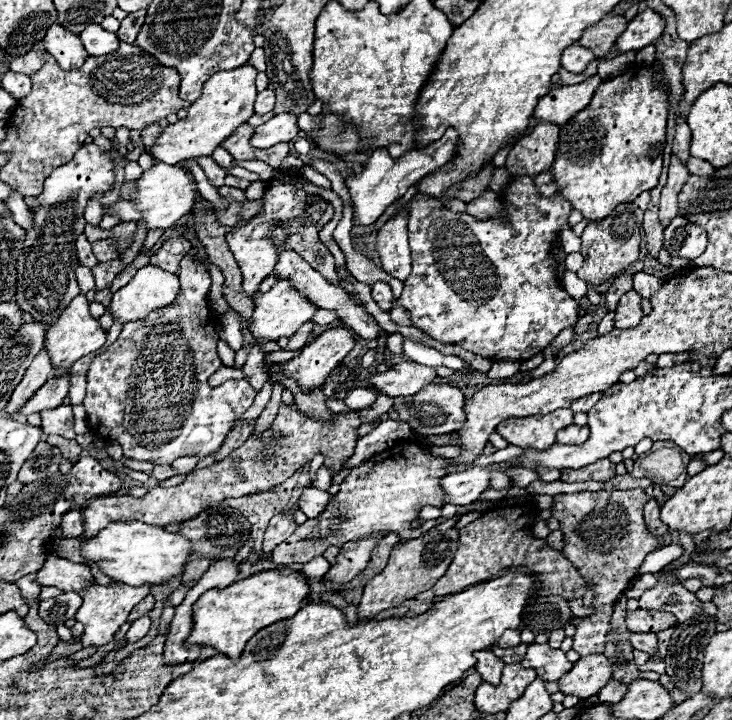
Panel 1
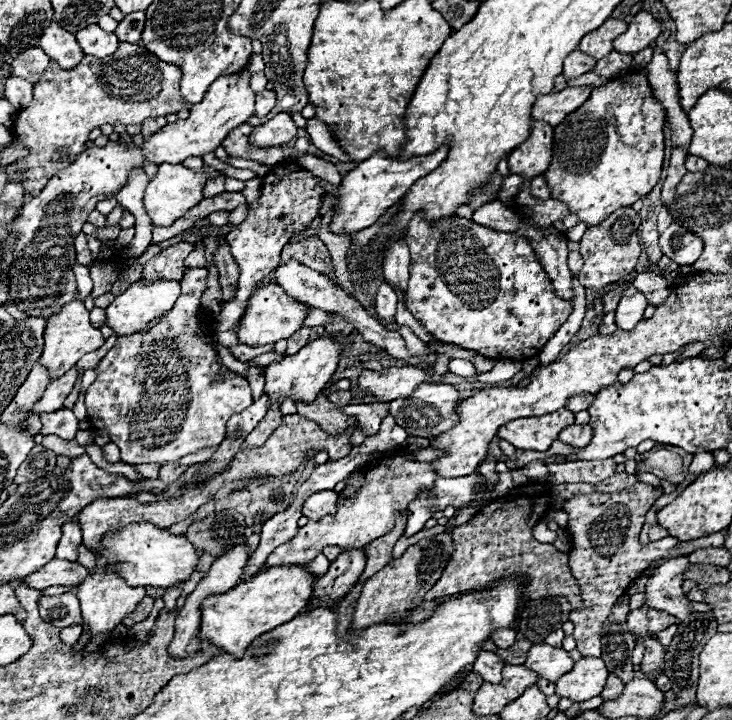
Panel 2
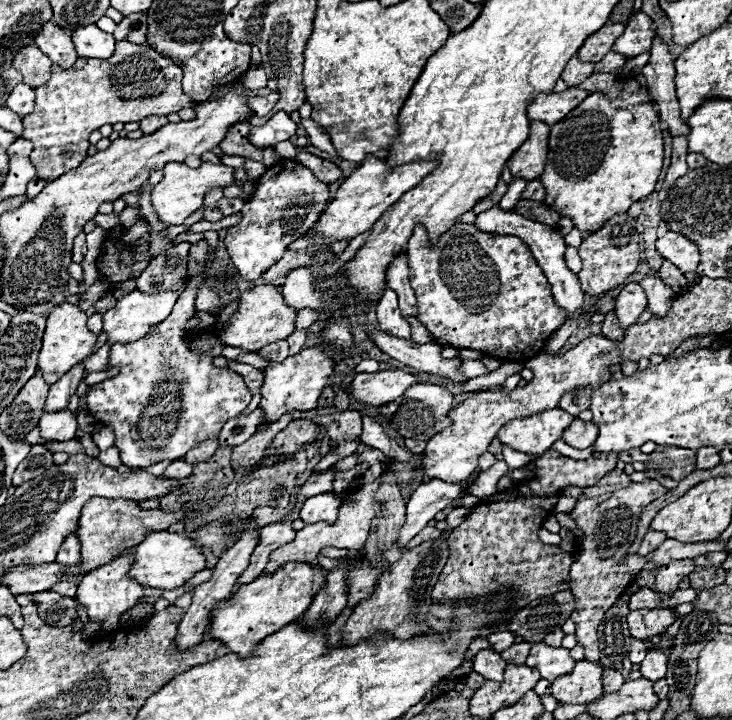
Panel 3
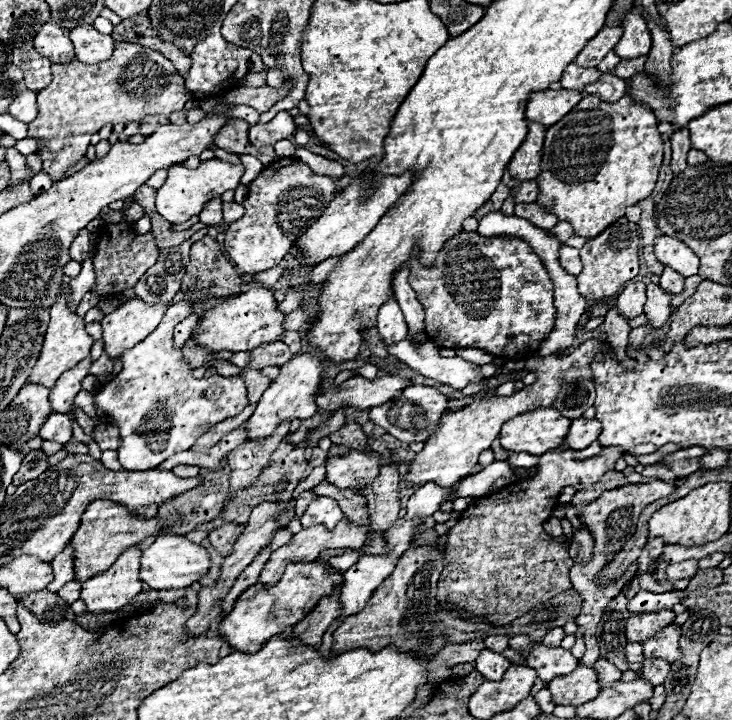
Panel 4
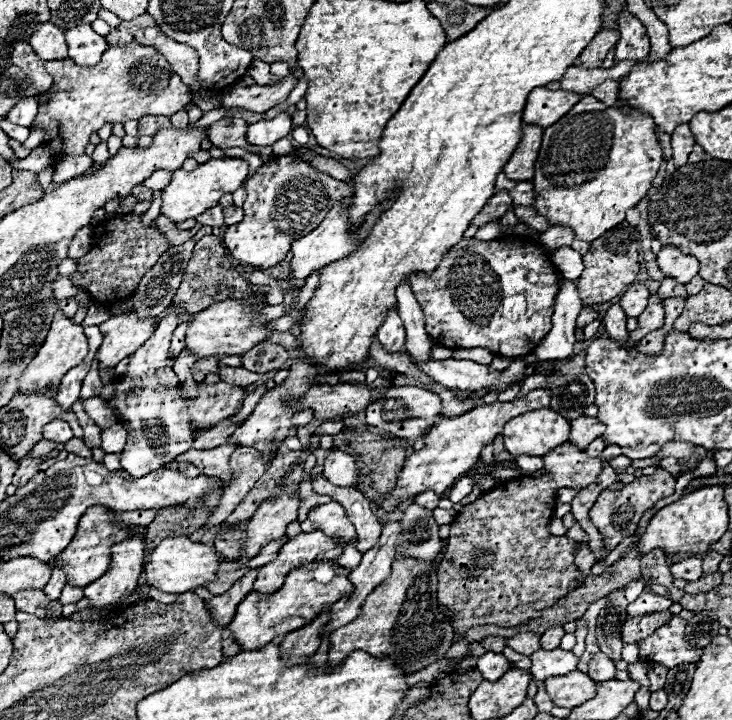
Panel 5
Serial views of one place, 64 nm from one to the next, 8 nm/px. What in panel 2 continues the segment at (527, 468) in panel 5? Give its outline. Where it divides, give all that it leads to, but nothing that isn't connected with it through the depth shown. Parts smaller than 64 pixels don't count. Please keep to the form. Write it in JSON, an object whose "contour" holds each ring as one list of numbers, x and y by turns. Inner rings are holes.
{"contour":[[499,439,499,446,502,450,502,453,507,458,507,466,509,470,516,469,516,456,515,456,515,447,512,446,510,443,508,443,505,440]]}

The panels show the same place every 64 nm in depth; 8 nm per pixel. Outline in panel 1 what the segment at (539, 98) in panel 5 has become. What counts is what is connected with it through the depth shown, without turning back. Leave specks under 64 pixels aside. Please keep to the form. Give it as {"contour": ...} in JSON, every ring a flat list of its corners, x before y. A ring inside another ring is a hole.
{"contour":[[596,74,596,76,590,76,588,80,584,80,580,84,554,88,538,100,534,116,538,120,544,120,544,122,566,124,570,118,574,118,580,110,584,110,590,104,596,88,602,82,604,80]]}

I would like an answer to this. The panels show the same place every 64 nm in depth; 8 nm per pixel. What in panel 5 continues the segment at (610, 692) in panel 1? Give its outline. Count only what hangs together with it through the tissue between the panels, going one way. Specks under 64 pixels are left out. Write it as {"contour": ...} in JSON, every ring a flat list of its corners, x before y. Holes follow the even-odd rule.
{"contour":[[598,652,592,660,590,660,590,666,588,666,588,674,596,680,596,682,604,682,604,680,612,680,614,676,616,676,616,666,614,666,614,662,606,656,606,654,602,654,602,652]]}

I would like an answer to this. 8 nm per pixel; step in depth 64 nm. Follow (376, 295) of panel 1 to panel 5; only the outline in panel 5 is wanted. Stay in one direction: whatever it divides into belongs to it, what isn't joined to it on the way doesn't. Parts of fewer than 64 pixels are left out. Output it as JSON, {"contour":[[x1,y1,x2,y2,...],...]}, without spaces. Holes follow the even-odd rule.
{"contour":[[390,308,378,328,378,340,388,352,398,352,404,346,404,338,406,338,406,332,400,322,398,310]]}

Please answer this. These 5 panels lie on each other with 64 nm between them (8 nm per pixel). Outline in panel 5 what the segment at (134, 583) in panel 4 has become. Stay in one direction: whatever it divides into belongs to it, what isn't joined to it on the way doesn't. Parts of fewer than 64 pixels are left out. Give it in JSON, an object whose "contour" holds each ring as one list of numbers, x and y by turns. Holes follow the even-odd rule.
{"contour":[[138,536,128,538,126,542,120,542,112,548,112,564,106,574,84,586,84,598,88,598,90,608,100,608,108,604,116,604,120,598,132,594,138,584,140,584,140,574,142,574,142,560,144,560,144,546]]}

